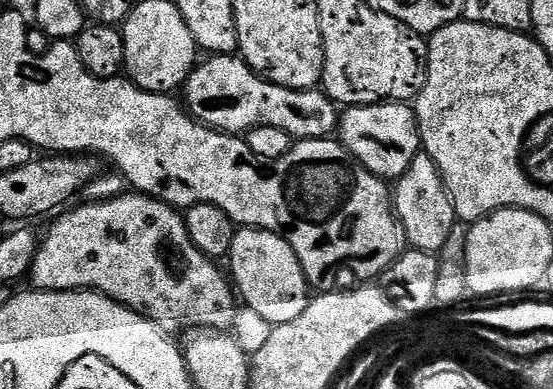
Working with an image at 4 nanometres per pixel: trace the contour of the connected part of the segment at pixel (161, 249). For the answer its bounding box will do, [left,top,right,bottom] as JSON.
[30,193,238,333]

